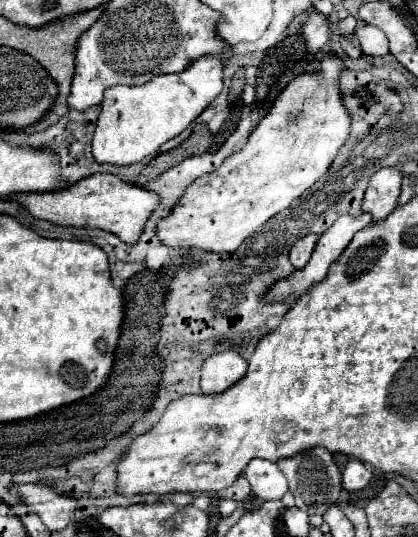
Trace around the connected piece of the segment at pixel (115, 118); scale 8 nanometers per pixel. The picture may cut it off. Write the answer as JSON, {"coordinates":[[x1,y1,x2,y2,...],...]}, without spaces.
{"coordinates":[[205,55,193,61,185,71,173,75,159,75,141,87,115,85,105,91,101,103,101,113,93,133,93,157,97,163,109,165,133,165,185,131,205,107,221,93,223,87,223,67,221,57]]}

